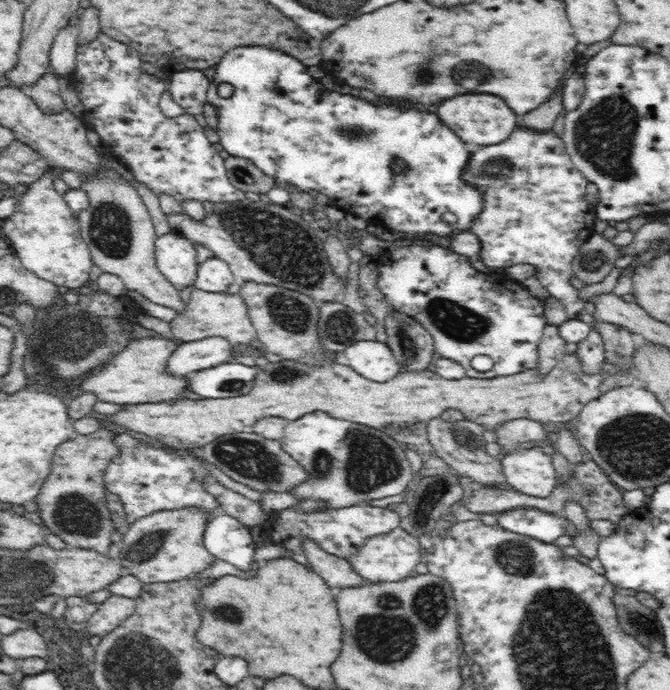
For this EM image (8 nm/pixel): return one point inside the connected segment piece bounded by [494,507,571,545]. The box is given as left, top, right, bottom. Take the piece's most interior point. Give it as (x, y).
(546, 528)

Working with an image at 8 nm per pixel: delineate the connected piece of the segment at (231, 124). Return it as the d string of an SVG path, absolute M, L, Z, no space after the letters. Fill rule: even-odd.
M240 46L240 48L232 48L230 52L224 54L224 60L216 66L216 74L214 74L213 85L208 87L207 102L212 106L216 106L218 125L215 131L218 134L219 142L223 149L228 152L229 156L245 158L251 160L264 174L268 174L270 178L275 178L278 187L286 186L286 184L294 184L298 190L309 191L316 190L320 194L326 194L330 197L331 204L340 208L342 211L352 212L360 218L365 219L368 223L380 224L382 228L387 230L398 230L398 232L408 232L408 234L436 234L436 236L444 236L446 234L455 234L456 230L468 231L472 222L478 219L480 212L484 211L483 192L479 192L479 188L462 179L462 174L466 170L466 162L470 162L471 154L466 150L466 142L462 142L450 128L446 128L440 118L436 114L428 114L428 112L418 112L418 110L406 110L406 108L398 108L398 106L372 106L366 100L358 100L354 96L346 96L346 94L338 94L338 92L326 92L322 90L322 84L318 84L306 70L304 64L300 64L296 58L286 56L284 52L278 50L270 50L264 46ZM226 82L234 86L234 92L229 98L223 98L218 95L217 85ZM396 158L404 161L404 170L393 172L391 162ZM444 214L454 214L456 222L450 224L446 222L442 216Z

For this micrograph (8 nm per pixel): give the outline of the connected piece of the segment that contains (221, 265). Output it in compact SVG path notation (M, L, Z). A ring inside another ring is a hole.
M218 257L208 258L197 267L196 289L224 293L237 280L228 263Z

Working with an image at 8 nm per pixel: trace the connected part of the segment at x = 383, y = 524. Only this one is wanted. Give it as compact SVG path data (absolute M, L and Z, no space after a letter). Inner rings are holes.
M368 504L354 505L339 509L318 509L314 512L301 512L296 507L288 507L272 514L264 523L264 532L268 542L292 551L294 554L302 554L302 537L307 536L310 541L320 545L320 549L333 556L348 559L355 556L366 540L392 532L392 529L400 527L401 517L393 507L376 507Z

